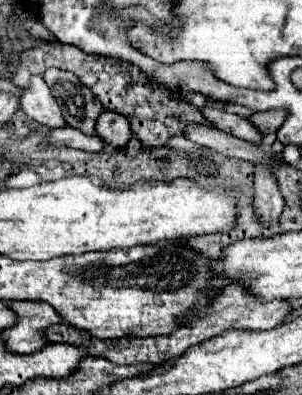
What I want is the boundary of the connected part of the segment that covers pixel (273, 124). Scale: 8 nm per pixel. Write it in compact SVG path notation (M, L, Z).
M279 110L279 112L255 112L251 116L247 116L247 120L251 120L251 124L255 124L255 128L265 136L269 132L277 132L279 126L283 124L285 120L285 112Z

